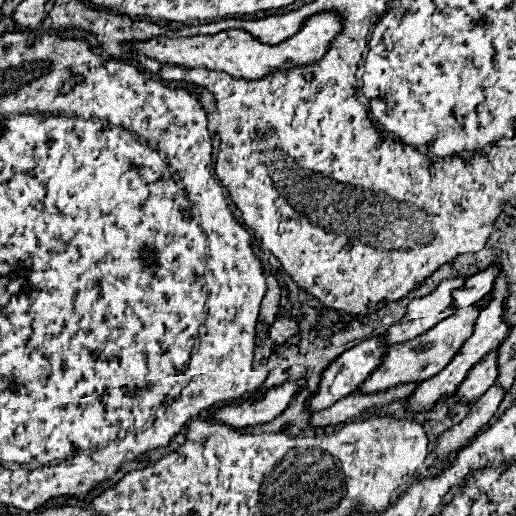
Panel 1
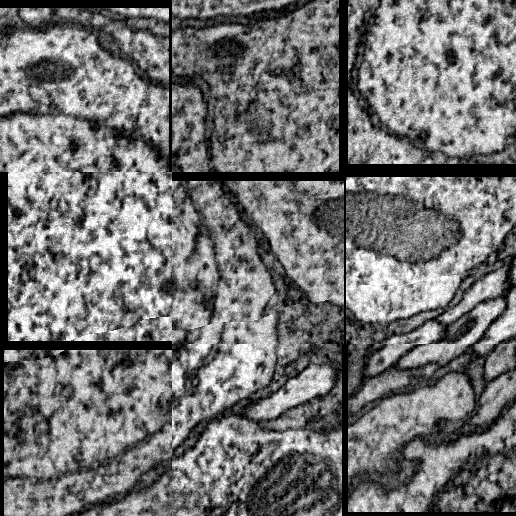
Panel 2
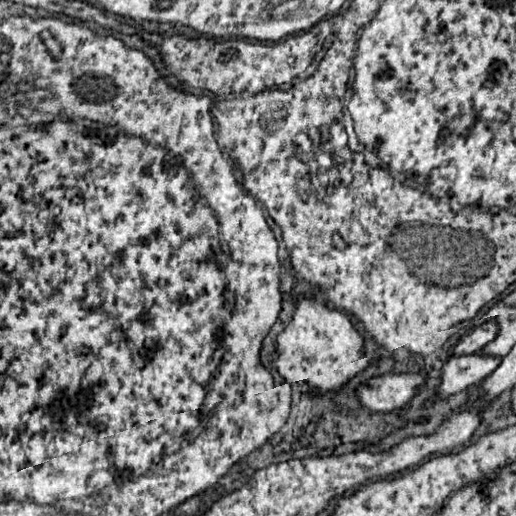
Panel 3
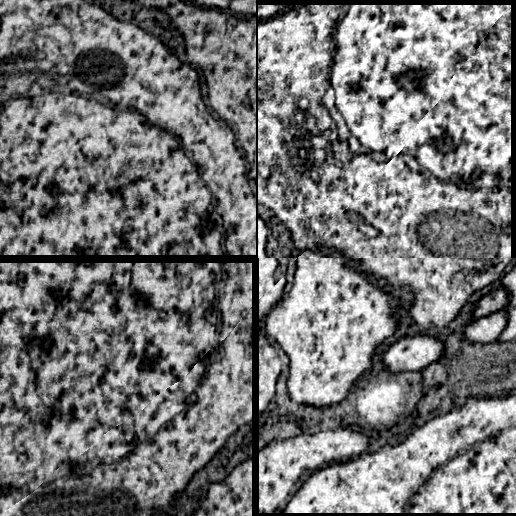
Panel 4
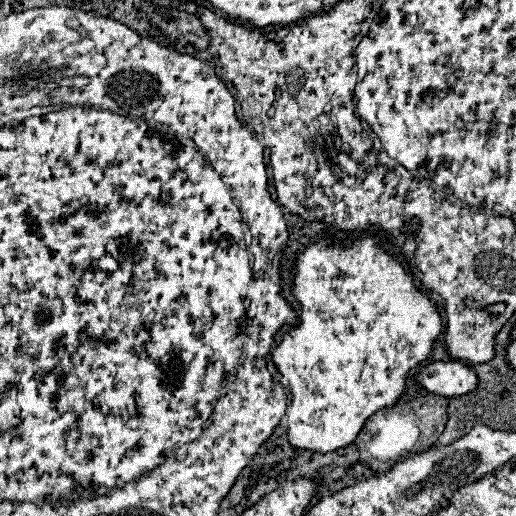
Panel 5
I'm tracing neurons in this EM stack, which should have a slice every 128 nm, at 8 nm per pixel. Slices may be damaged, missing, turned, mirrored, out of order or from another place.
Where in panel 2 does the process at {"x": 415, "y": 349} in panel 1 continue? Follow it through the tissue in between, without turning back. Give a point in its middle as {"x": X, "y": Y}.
{"x": 462, "y": 335}

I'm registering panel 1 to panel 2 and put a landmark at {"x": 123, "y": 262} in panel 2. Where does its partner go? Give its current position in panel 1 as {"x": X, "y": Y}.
{"x": 114, "y": 266}

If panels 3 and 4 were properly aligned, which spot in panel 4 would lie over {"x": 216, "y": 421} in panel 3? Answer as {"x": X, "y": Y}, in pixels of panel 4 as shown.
{"x": 197, "y": 400}

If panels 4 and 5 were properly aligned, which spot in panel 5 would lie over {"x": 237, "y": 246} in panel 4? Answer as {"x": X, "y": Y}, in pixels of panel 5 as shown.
{"x": 261, "y": 265}

